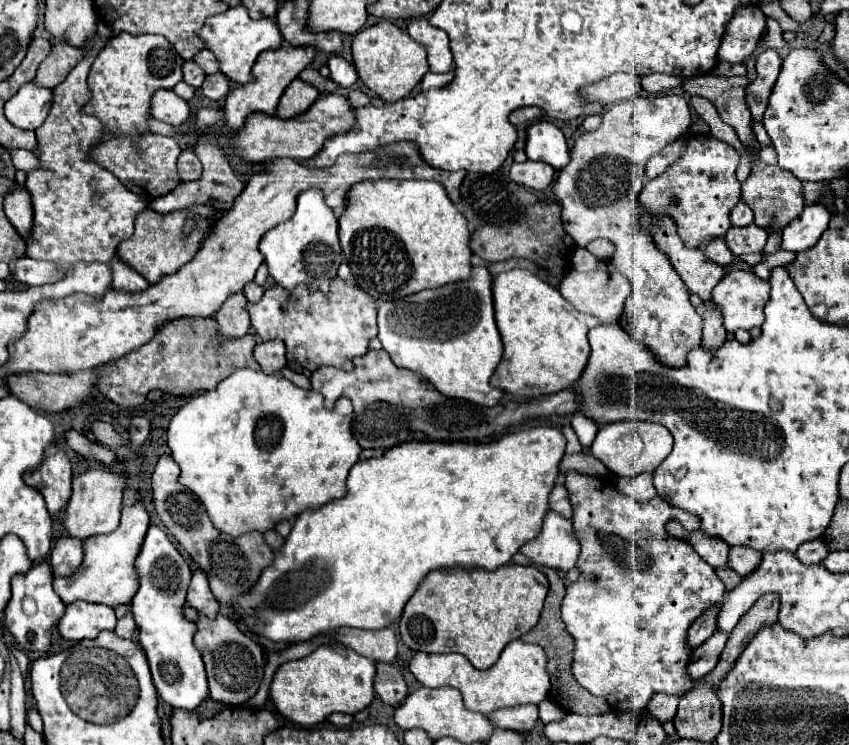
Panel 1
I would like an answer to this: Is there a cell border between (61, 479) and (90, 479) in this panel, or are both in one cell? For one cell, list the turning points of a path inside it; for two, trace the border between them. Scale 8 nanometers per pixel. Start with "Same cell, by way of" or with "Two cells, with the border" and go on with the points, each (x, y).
Two cells, with the border (62, 514), (64, 509), (66, 509), (69, 500), (71, 499), (72, 481), (76, 473)

